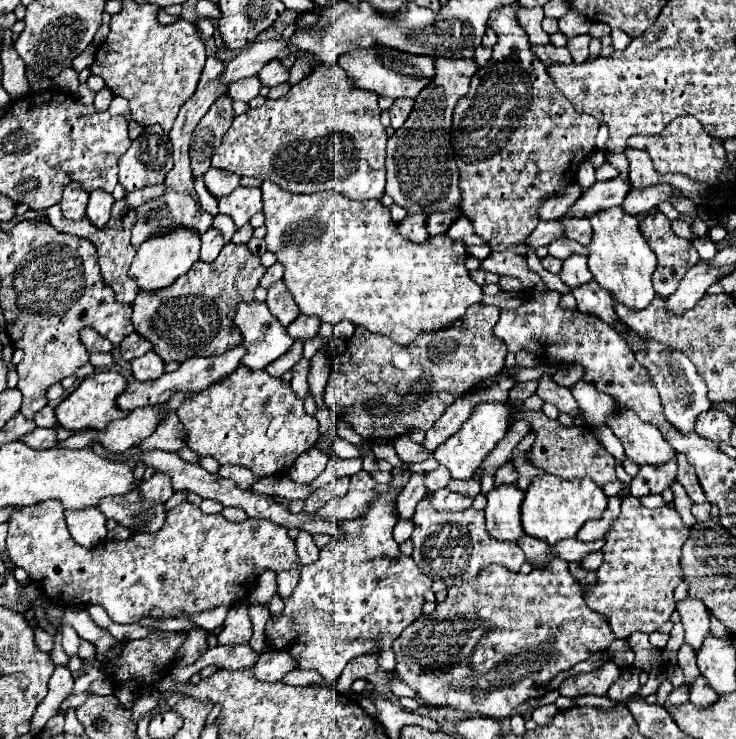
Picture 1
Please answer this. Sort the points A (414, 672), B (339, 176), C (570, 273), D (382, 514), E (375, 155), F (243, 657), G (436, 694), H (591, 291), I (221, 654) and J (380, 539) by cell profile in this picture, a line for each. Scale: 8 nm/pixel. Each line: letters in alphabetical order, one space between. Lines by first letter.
A G
B E
C
D J
F I
H

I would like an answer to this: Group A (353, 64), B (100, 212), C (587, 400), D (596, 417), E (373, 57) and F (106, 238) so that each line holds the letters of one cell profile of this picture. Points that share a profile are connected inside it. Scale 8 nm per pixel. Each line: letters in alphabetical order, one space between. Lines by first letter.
A E
B
C D
F

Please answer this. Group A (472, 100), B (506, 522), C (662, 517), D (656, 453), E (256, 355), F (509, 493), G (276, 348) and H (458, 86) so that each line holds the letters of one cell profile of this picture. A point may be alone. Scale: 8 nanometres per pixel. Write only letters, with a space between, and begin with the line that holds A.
A
B F
C
D
E G
H

